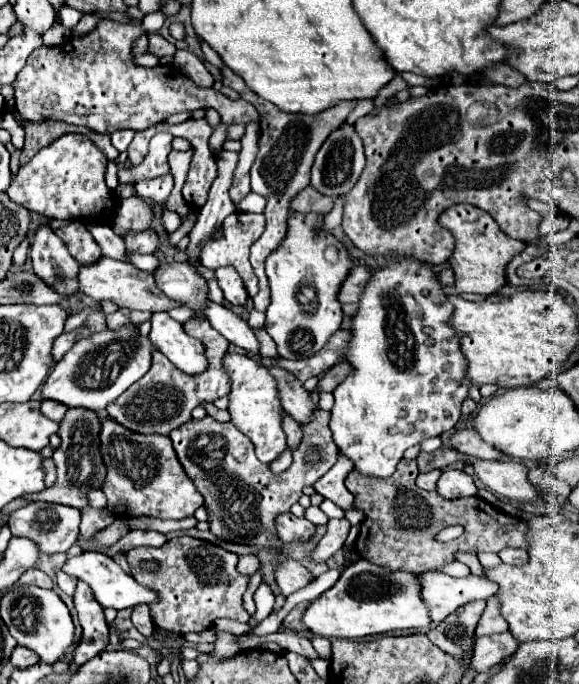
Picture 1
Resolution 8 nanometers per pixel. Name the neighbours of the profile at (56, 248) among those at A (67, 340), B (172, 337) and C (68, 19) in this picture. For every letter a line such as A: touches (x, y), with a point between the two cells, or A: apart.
A: apart
B: apart
C: apart

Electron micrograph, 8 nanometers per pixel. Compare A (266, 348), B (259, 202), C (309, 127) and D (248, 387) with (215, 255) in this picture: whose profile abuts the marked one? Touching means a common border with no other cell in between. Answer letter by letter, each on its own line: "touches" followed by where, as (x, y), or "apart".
A: apart
B: touches (249, 212)
C: touches (249, 257)
D: apart

